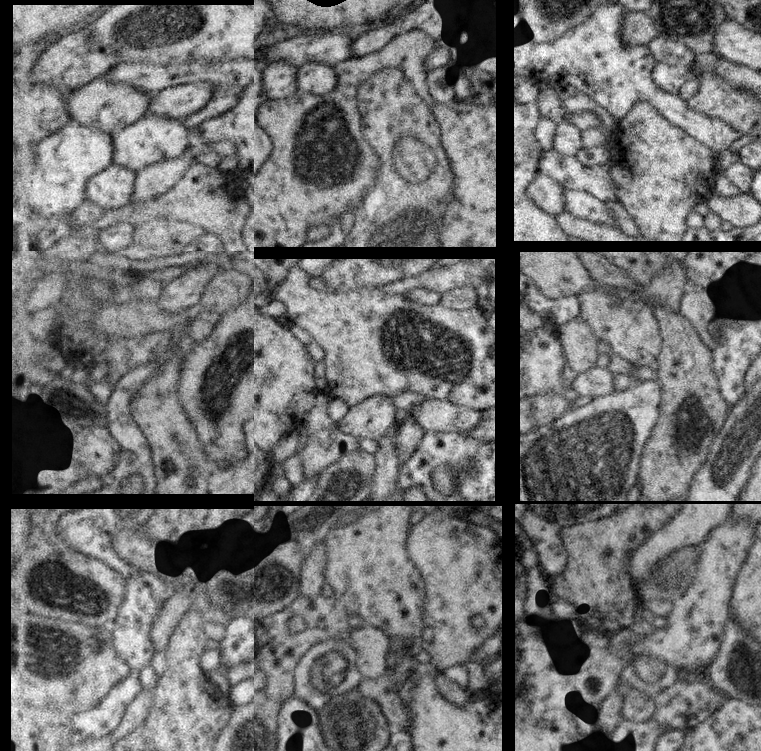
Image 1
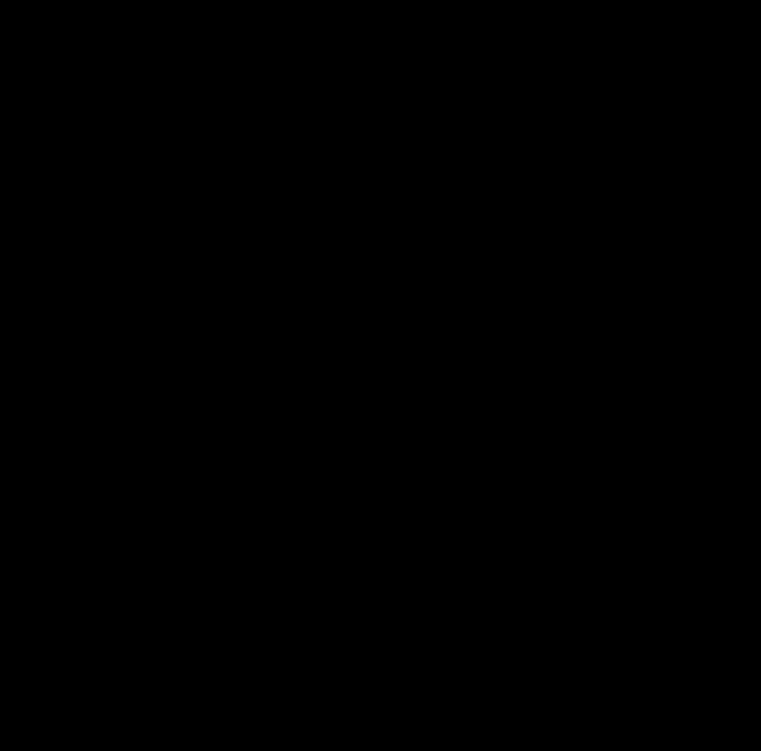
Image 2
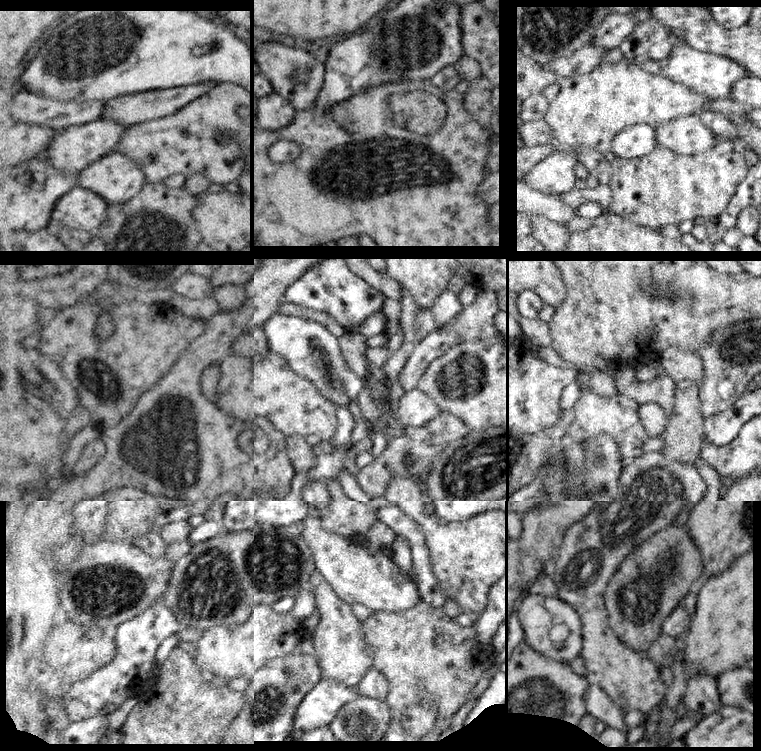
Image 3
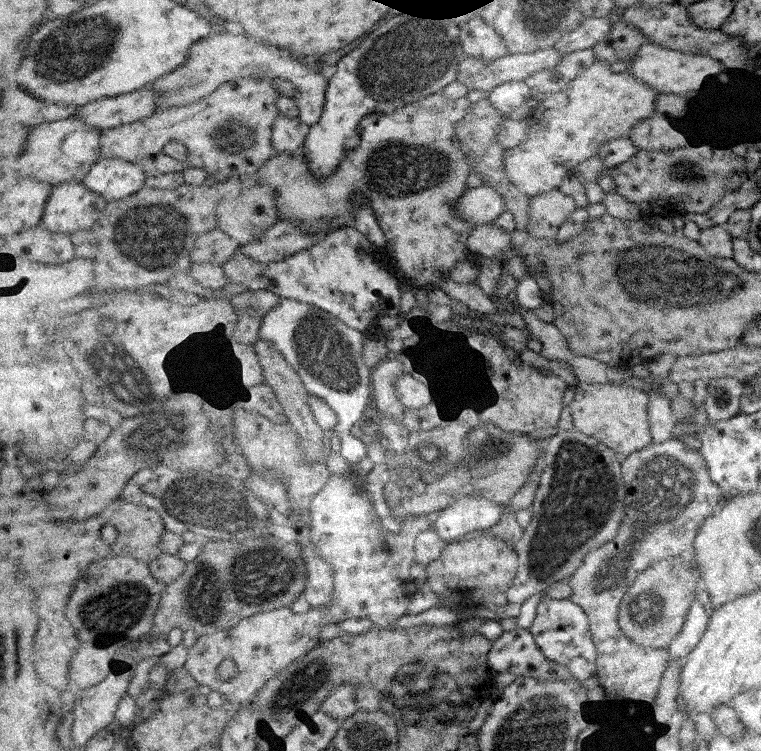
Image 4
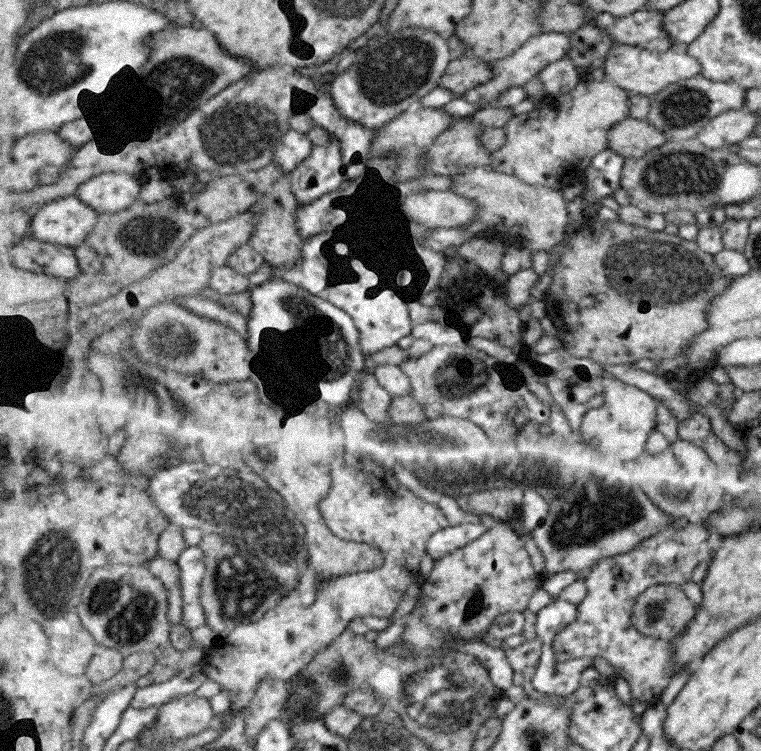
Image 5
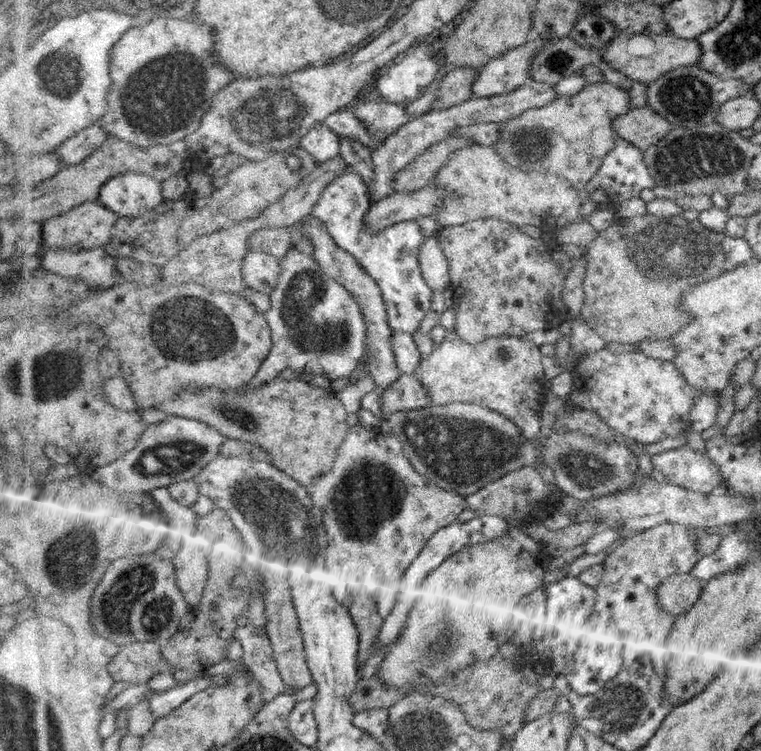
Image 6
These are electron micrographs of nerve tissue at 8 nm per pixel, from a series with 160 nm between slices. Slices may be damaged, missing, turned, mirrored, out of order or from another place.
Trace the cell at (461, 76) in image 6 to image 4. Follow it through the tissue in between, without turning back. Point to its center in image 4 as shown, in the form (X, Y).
(476, 75)

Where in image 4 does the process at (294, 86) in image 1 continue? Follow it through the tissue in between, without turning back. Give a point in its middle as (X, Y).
(291, 134)

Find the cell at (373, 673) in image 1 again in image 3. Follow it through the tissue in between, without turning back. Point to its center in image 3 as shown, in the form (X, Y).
(340, 644)

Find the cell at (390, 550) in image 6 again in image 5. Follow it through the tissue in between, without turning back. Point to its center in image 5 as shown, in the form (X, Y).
(366, 505)

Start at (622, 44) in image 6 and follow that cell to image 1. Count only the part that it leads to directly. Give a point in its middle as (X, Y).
(735, 43)

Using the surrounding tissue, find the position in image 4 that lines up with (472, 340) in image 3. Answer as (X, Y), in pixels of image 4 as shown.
(474, 332)

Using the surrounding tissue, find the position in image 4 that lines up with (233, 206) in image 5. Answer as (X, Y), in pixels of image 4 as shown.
(239, 207)

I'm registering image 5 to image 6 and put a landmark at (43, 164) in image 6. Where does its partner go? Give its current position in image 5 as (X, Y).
(23, 172)

